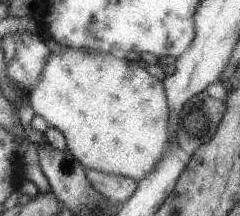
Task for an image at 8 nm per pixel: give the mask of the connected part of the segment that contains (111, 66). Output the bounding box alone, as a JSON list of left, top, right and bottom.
[27,47,170,182]

